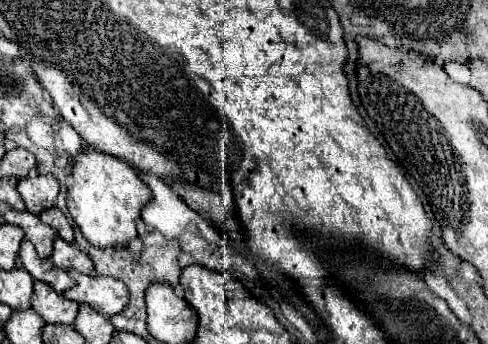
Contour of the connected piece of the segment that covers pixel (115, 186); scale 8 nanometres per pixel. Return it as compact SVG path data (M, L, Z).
M89 146L73 156L73 178L75 184L69 188L67 208L83 236L97 248L129 246L139 236L137 222L141 220L141 208L151 200L151 190L139 178L137 170L125 164L125 160Z

